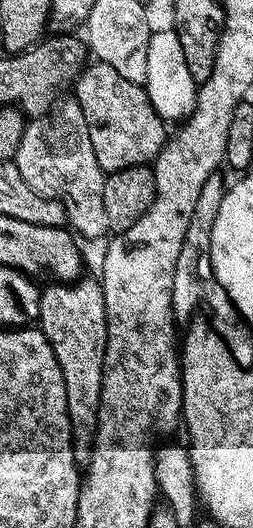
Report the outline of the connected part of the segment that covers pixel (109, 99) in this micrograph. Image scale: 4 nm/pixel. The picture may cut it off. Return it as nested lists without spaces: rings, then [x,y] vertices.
[[[99,61],[89,62],[84,72],[76,78],[74,97],[80,102],[86,117],[86,125],[90,129],[90,145],[94,145],[94,157],[98,157],[98,165],[105,173],[151,164],[164,148],[166,123],[154,109],[147,91],[139,83],[126,81],[126,77],[122,77],[122,73],[118,73],[118,69],[113,69],[111,65]]]

